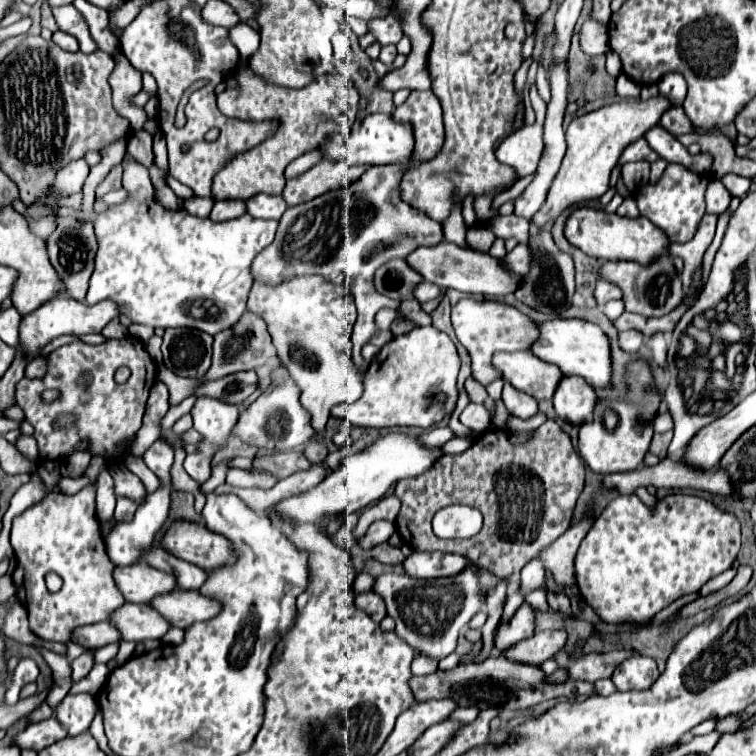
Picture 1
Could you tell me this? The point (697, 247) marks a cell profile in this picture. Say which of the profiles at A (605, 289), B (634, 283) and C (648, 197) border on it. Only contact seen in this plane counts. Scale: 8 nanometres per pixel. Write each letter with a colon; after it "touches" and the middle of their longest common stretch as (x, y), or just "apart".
A: apart
B: touches (681, 280)
C: touches (692, 235)

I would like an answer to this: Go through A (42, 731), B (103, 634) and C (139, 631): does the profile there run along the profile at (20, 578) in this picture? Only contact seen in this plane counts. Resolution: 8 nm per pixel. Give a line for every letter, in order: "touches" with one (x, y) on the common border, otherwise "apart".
A: apart
B: touches (86, 624)
C: touches (115, 610)

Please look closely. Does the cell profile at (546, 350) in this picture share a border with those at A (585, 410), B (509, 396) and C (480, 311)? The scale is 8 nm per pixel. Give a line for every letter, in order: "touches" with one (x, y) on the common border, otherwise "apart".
A: touches (582, 378)
B: apart
C: touches (537, 334)

